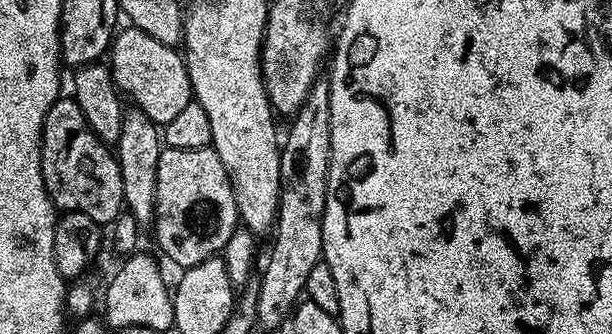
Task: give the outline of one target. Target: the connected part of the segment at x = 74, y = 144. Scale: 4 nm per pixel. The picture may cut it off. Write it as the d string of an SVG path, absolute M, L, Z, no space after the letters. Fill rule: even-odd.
M61 96L46 111L40 140L42 179L57 210L90 215L101 227L111 226L125 208L122 171L115 152L94 135L82 115L82 107L71 96Z

